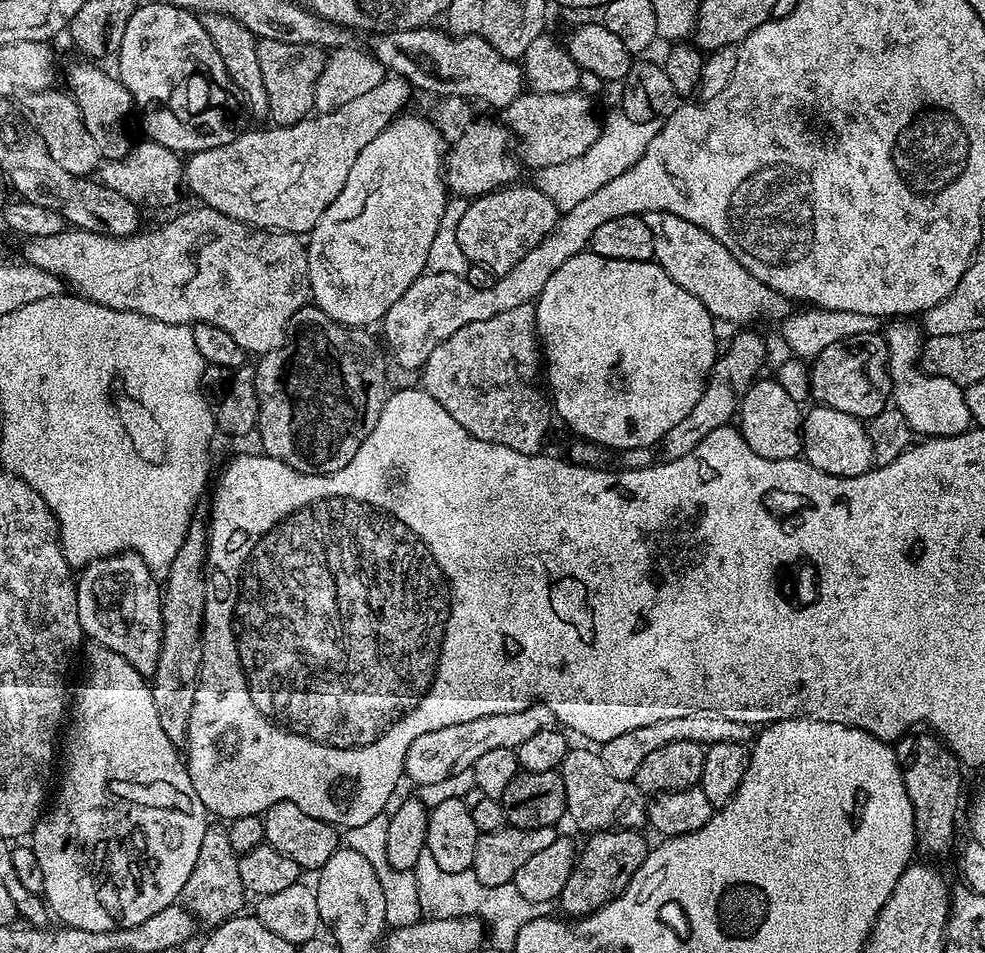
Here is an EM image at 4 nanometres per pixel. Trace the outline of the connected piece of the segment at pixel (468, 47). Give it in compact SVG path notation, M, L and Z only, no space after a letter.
M429 26L401 32L381 32L373 35L371 40L370 51L385 70L391 75L403 77L413 89L421 88L424 92L437 92L437 97L440 98L477 96L478 99L493 104L496 110L502 110L510 106L510 102L514 102L514 98L518 98L526 88L523 67L517 61L498 54L498 50L494 50L494 46L480 36L454 36L444 30L439 32L436 26Z

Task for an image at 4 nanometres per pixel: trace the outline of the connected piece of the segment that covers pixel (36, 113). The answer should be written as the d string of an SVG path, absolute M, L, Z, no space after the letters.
M47 90L30 93L23 97L22 116L27 127L33 128L46 142L46 150L50 150L50 158L62 166L62 170L70 170L75 176L91 177L100 166L102 157L94 138L90 138L90 130L86 130L86 122L82 122L82 114L78 110L76 100L67 91Z

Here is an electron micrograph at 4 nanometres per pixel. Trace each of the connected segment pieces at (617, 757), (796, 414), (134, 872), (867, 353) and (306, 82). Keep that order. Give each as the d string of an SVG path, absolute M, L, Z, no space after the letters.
M694 710L690 714L682 714L682 718L666 718L663 722L653 722L651 726L638 726L638 730L626 730L626 734L618 734L618 738L610 738L610 742L599 745L598 751L602 763L614 778L632 780L638 766L646 759L646 754L659 750L662 746L670 746L670 742L698 742L705 746L718 742L738 742L748 744L753 739L754 728L751 724L734 722L734 718L726 718L726 714L718 714L718 710Z
M775 378L751 383L738 411L738 427L746 446L762 458L795 460L802 452L802 408Z
M89 643L88 647L88 673L84 676L84 681L80 684L80 689L75 689L74 700L76 696L76 705L71 705L70 708L70 723L66 728L66 736L68 732L68 749L63 749L62 760L68 763L68 769L64 772L64 777L60 780L60 789L56 792L56 801L51 804L50 807L41 815L39 822L36 823L36 827L32 829L30 833L30 847L34 850L34 854L38 854L38 866L42 866L42 882L44 883L43 897L50 909L51 915L56 916L61 925L77 928L78 930L118 930L119 928L129 928L130 926L138 926L138 922L146 922L146 918L152 917L154 914L158 914L158 910L166 910L166 906L177 903L181 899L184 887L186 886L186 878L190 878L190 870L194 870L194 862L198 862L198 849L202 847L202 834L206 834L210 823L210 814L204 808L202 798L198 798L198 790L194 790L194 782L190 778L188 773L187 763L182 759L178 753L177 745L170 742L170 738L166 738L166 733L162 731L162 725L158 723L158 710L154 706L154 698L152 697L152 689L149 681L142 674L138 674L138 670L134 670L134 666L130 666L130 662L126 662L126 658L122 658L122 654L118 654L114 650L109 648L103 648L101 644Z
M880 332L855 334L854 337L842 338L841 341L831 343L811 361L810 375L812 378L810 396L817 405L842 410L842 414L850 414L865 422L882 414L882 410L889 407L892 377L888 374L888 342Z
M257 40L256 49L258 66L262 66L262 82L266 86L271 123L283 126L305 119L314 108L316 80L322 74L325 49L319 48L317 44L291 44L273 40Z

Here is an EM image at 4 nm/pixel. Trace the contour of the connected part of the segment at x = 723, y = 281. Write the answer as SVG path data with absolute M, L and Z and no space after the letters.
M649 212L646 219L650 234L654 234L655 263L660 264L662 270L666 270L666 274L670 274L670 278L674 278L674 282L678 282L678 286L682 286L682 290L686 290L691 299L702 302L702 306L706 306L706 310L717 321L729 320L732 324L740 324L738 326L752 326L755 325L755 320L780 322L788 316L790 301L787 297L781 292L770 290L766 282L758 282L758 278L754 278L754 274L750 274L750 270L746 270L746 266L742 266L742 262L738 262L738 258L734 258L734 254L730 254L730 250L726 250L722 242L718 242L718 238L694 226L694 222L686 222L686 218L678 214Z

